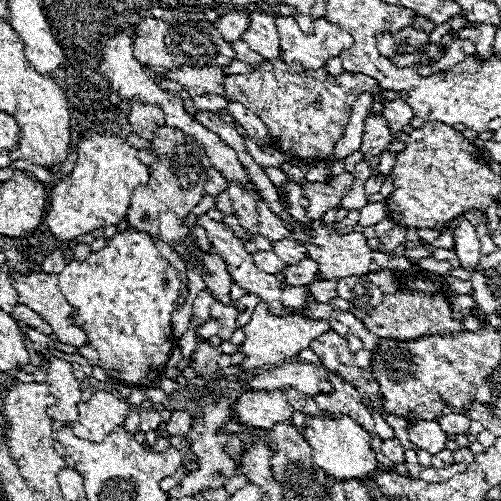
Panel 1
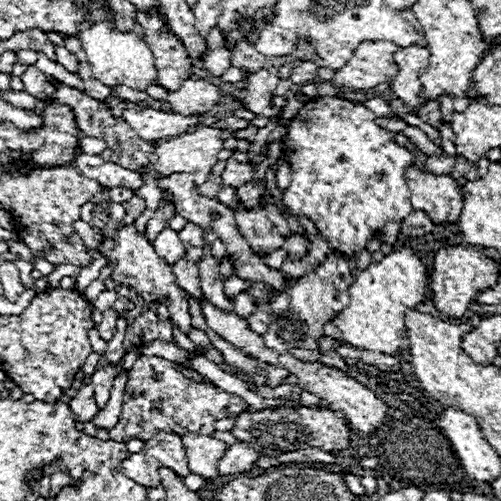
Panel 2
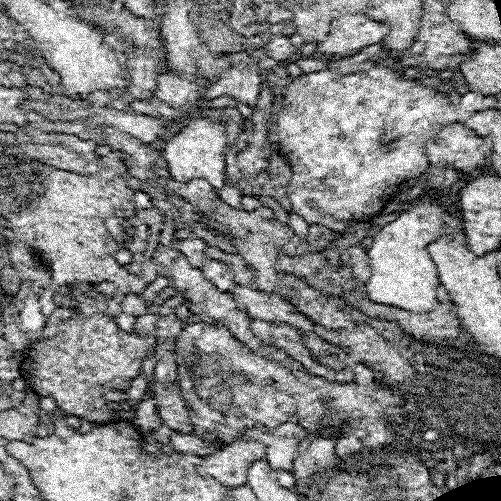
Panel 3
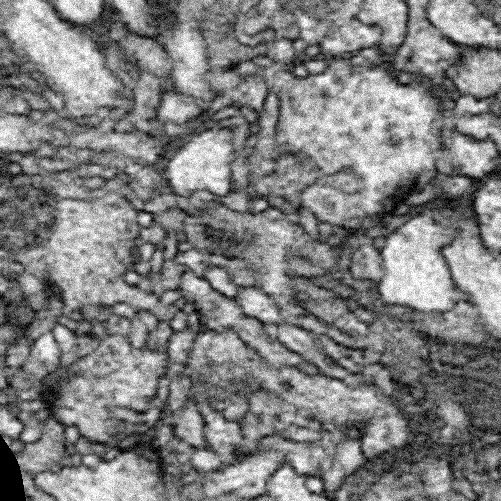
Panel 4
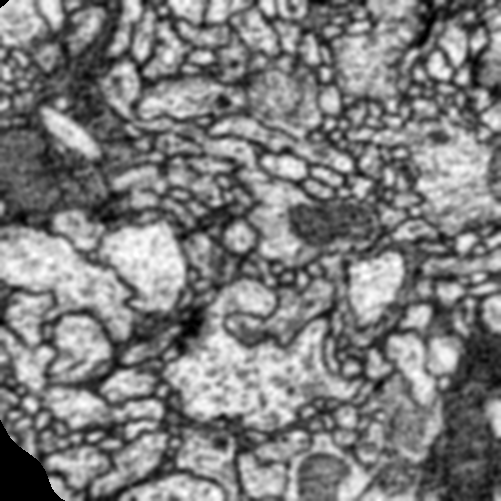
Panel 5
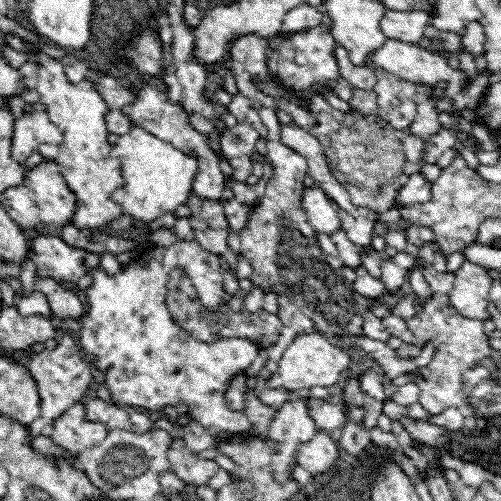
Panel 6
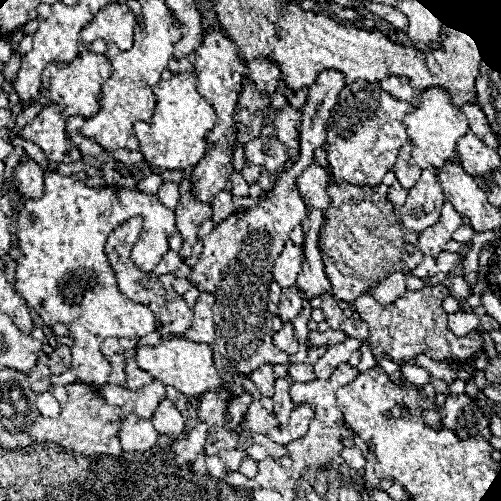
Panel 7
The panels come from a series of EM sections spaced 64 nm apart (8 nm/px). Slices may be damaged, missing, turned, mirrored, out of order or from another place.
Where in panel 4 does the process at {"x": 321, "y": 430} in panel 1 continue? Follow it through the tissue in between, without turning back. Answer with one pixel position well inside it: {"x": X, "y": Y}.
{"x": 72, "y": 63}

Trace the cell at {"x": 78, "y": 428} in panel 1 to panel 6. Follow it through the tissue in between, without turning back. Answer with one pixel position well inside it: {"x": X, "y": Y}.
{"x": 117, "y": 416}

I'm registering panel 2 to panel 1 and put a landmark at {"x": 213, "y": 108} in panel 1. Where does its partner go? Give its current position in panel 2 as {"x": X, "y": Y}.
{"x": 257, "y": 381}

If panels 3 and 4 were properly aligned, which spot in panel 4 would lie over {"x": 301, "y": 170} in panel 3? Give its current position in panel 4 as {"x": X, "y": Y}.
{"x": 311, "y": 166}

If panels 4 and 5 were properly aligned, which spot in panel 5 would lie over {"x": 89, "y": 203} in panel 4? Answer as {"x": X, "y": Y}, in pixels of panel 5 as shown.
{"x": 467, "y": 208}

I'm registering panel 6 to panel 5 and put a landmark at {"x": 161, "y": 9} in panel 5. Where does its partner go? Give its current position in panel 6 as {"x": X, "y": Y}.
{"x": 329, "y": 22}

